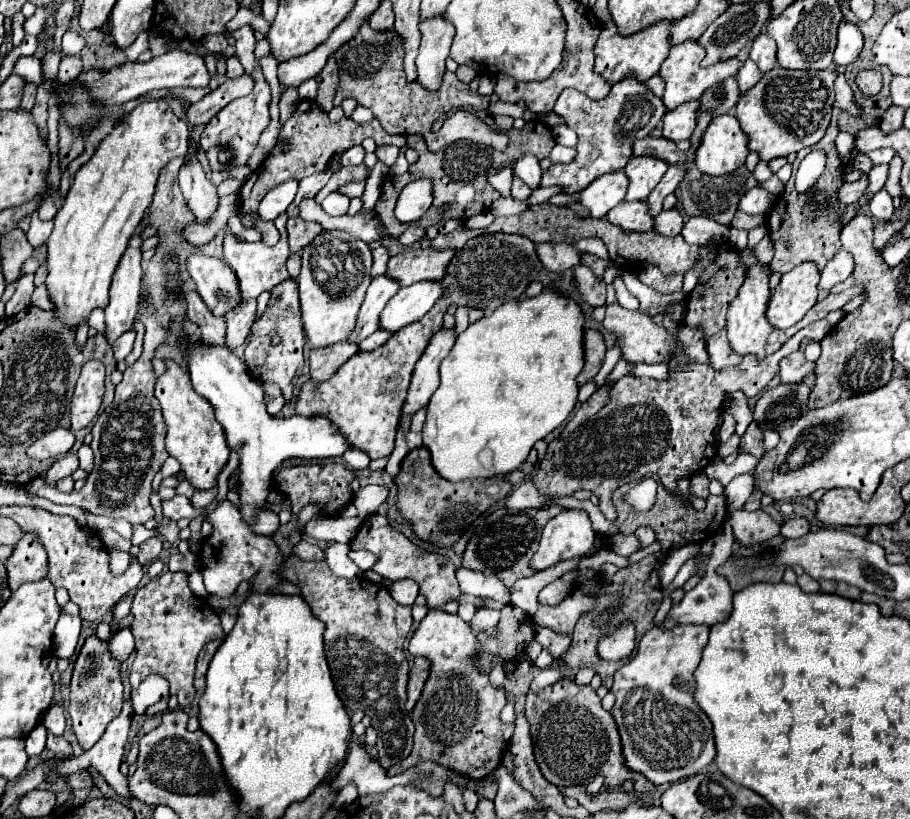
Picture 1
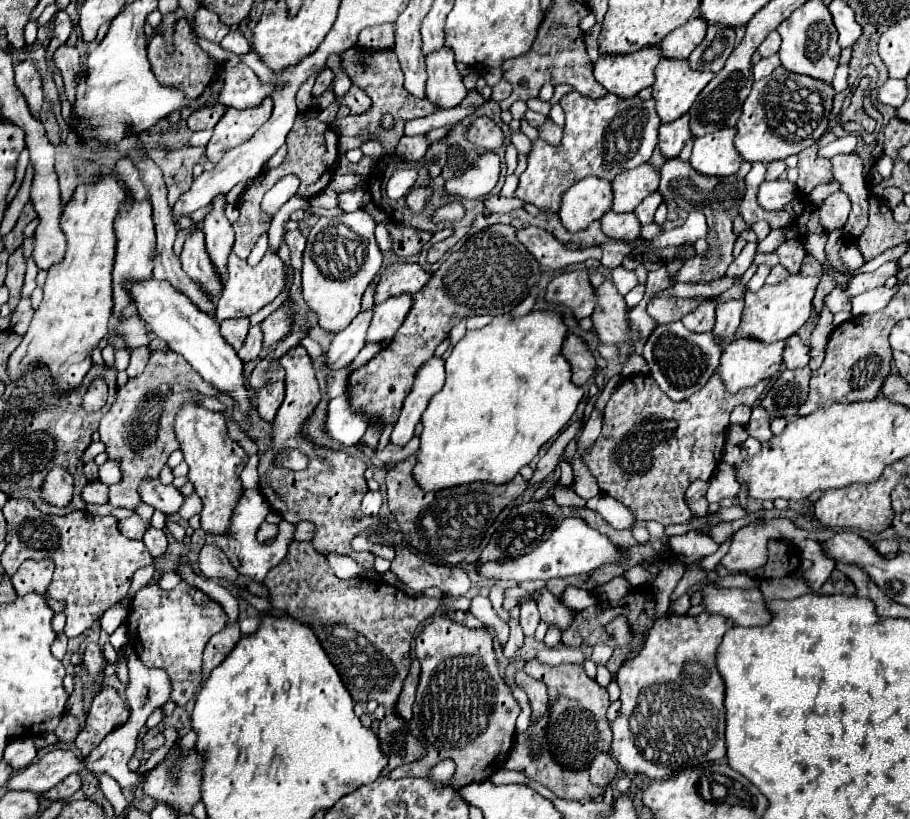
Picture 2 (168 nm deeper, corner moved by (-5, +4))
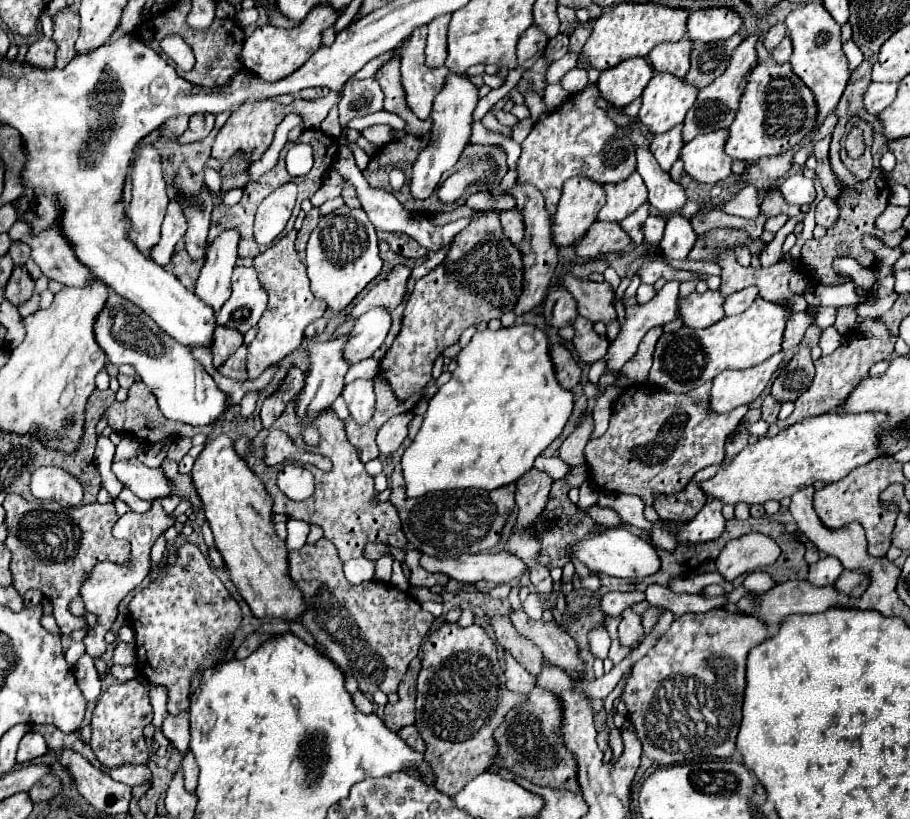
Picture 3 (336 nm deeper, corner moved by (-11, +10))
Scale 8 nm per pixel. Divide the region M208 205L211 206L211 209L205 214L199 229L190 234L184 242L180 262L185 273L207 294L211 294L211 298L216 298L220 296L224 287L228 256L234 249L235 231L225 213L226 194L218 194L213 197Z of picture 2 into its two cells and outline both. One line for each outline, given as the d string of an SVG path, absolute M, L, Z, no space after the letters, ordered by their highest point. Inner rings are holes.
M218 194L208 204L211 209L200 225L205 237L206 252L209 252L218 275L225 276L228 256L234 249L235 231L227 219L225 208L226 194Z
M201 227L186 238L183 252L180 254L182 268L194 282L199 284L211 298L219 297L224 287L225 278L218 275L206 252L205 237Z

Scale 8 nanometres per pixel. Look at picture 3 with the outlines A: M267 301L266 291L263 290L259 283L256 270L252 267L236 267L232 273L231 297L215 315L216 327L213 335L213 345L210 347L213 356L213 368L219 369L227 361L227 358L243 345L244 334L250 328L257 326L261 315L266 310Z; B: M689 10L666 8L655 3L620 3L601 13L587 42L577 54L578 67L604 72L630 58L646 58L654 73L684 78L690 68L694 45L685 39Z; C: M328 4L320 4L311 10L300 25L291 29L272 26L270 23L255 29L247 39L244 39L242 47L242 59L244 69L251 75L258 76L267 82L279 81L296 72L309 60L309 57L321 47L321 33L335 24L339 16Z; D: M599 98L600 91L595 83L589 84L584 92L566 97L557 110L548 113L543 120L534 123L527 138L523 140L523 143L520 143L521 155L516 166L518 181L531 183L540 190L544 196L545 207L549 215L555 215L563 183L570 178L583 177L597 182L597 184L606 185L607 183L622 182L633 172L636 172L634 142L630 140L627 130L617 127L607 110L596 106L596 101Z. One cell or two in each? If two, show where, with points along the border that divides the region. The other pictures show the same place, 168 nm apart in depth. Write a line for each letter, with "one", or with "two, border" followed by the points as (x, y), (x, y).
A: two, border (216, 327), (218, 325), (230, 327), (238, 330), (243, 335)
B: two, border (684, 38), (672, 42), (664, 41), (657, 45), (646, 57)
C: one
D: one

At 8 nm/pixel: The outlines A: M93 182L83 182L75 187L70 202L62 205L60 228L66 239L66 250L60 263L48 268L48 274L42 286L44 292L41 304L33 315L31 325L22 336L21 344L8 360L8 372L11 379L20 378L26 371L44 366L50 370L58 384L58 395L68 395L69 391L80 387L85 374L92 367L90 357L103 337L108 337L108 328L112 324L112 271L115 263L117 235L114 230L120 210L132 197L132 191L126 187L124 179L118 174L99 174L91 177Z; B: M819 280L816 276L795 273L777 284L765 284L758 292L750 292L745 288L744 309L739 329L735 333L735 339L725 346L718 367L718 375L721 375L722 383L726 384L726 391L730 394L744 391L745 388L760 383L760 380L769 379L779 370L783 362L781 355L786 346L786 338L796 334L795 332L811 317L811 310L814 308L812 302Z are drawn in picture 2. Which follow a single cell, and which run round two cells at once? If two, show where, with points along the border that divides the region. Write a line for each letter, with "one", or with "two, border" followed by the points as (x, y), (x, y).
A: one
B: two, border (735, 338), (741, 334), (746, 334), (763, 342), (785, 339)

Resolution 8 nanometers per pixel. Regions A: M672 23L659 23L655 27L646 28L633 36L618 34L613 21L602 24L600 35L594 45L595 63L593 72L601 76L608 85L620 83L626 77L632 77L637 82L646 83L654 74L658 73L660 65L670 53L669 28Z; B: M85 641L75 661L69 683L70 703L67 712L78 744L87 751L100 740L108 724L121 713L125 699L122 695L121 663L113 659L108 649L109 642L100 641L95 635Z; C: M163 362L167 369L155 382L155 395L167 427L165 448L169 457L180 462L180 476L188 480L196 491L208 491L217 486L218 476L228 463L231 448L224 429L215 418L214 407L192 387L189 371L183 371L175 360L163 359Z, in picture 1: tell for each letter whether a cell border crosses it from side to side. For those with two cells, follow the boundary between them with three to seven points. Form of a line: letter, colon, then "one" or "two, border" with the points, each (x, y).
A: one
B: one
C: one

